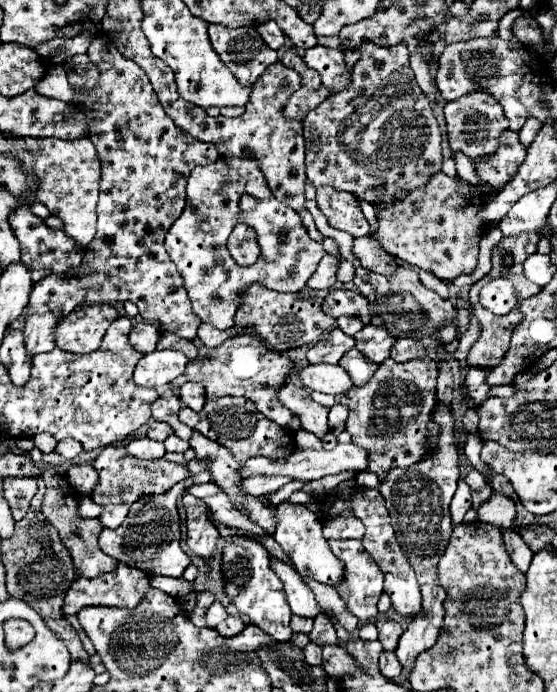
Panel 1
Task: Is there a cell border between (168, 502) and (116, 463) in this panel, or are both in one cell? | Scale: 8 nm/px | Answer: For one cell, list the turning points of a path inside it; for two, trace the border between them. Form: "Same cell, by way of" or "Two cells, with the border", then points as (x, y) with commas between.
Two cells, with the border (103, 528), (119, 528), (128, 515), (128, 506), (132, 505), (139, 497), (164, 493), (174, 484), (189, 476)

